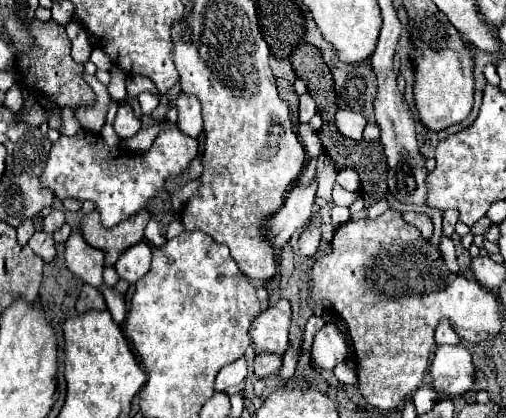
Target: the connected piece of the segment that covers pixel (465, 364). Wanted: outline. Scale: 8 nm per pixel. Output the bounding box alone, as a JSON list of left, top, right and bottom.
[430,343,478,397]

